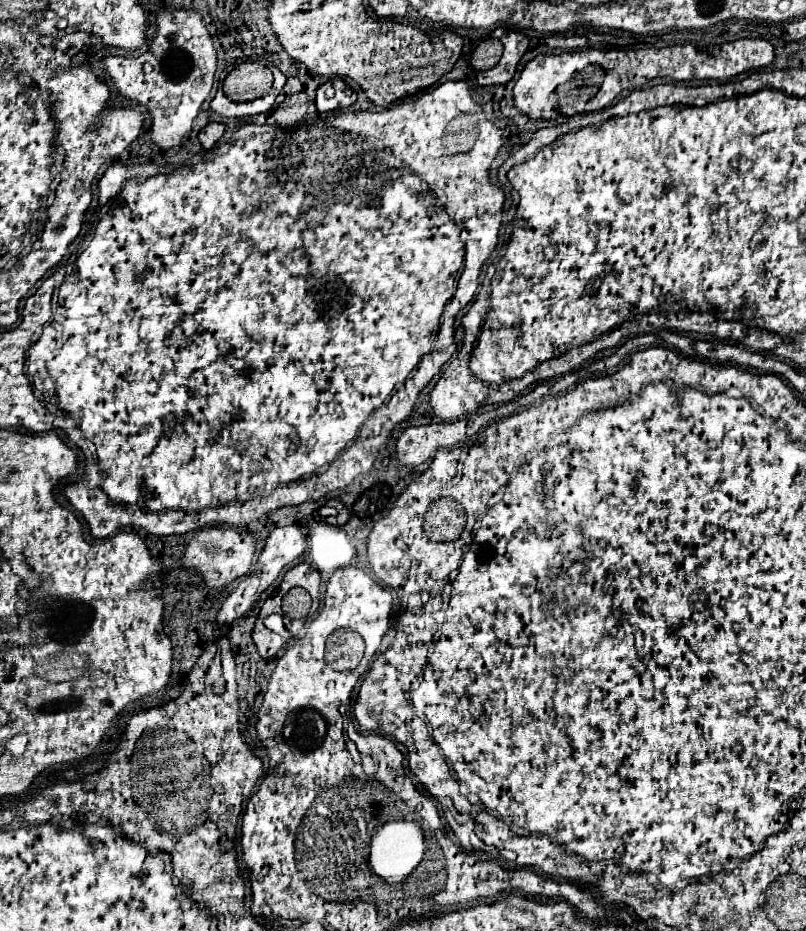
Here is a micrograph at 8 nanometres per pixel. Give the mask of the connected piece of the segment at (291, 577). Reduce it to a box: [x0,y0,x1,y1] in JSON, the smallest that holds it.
[277,563,321,611]

